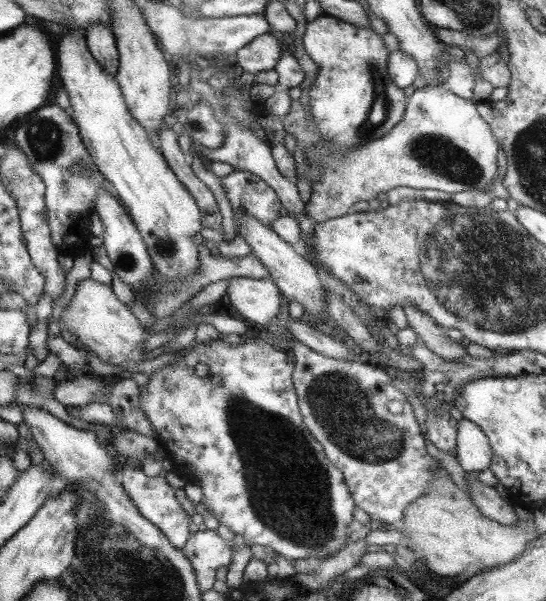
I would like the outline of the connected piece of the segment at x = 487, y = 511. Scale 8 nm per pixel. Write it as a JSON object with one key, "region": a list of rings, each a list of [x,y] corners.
{"region":[[[464,471],[464,479],[467,481],[466,493],[481,515],[504,526],[518,522],[508,501],[502,500],[494,488],[478,482],[478,472]]]}

